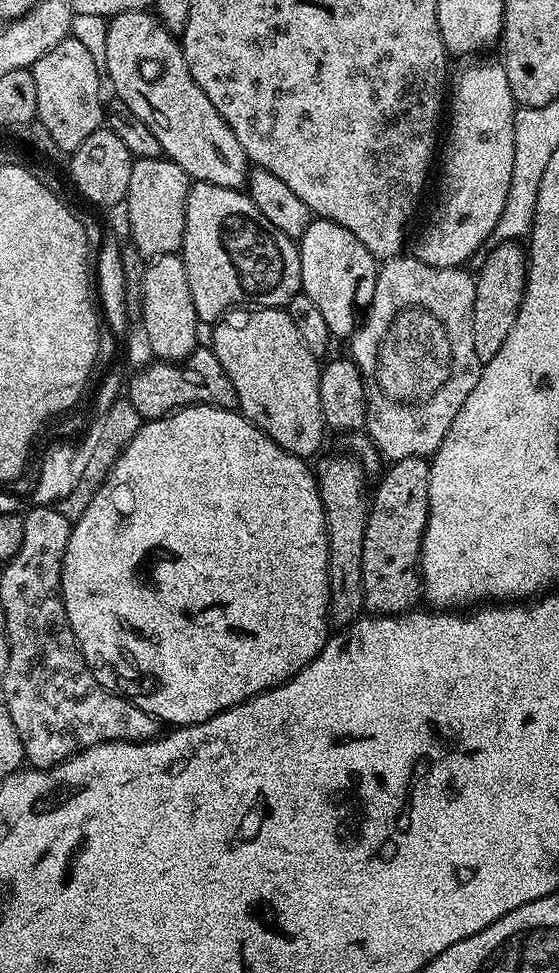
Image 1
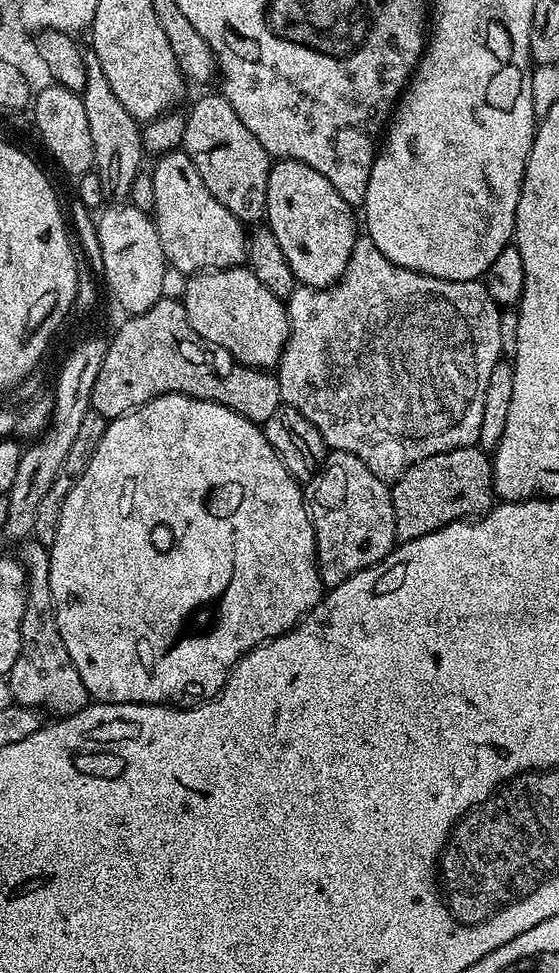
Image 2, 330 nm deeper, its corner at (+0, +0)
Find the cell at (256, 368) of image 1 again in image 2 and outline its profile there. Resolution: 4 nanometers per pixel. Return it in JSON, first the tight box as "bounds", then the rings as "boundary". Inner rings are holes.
{"bounds":[182,266,290,370],"boundary":[[[247,266],[238,268],[217,268],[207,272],[198,272],[187,277],[185,294],[182,299],[186,318],[190,326],[200,335],[205,345],[225,348],[233,356],[237,365],[246,368],[272,370],[277,367],[284,353],[284,347],[290,334],[288,309],[279,296],[270,294]]]}

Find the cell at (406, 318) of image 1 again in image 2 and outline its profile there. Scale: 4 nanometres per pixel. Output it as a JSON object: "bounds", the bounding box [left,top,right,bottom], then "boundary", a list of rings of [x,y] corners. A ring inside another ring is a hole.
{"bounds":[278,234,502,481],"boundary":[[[367,234],[356,237],[356,245],[350,254],[344,277],[329,288],[306,288],[297,286],[286,298],[290,334],[284,353],[278,365],[280,398],[283,403],[298,409],[316,427],[318,434],[328,443],[329,449],[349,452],[361,460],[379,480],[395,481],[410,466],[419,460],[430,458],[439,452],[455,448],[473,447],[480,439],[482,430],[482,406],[486,406],[486,382],[490,382],[490,370],[501,360],[502,346],[499,333],[501,305],[488,293],[487,283],[480,280],[439,280],[433,276],[423,276],[411,272],[386,258]]]}

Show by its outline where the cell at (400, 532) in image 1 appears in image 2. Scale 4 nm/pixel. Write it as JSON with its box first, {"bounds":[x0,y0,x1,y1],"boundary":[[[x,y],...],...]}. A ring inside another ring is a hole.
{"bounds":[391,446,494,541],"boundary":[[[479,446],[439,452],[410,466],[391,490],[397,541],[422,538],[455,520],[479,518],[494,507],[492,461]]]}

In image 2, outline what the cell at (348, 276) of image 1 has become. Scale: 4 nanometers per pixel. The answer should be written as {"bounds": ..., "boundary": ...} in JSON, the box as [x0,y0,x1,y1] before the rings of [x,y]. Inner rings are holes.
{"bounds":[266,160,358,288],"boundary":[[[276,160],[273,163],[266,182],[266,224],[272,229],[274,238],[278,238],[278,246],[282,246],[282,254],[286,254],[290,270],[294,270],[297,285],[329,288],[344,277],[358,235],[358,216],[352,212],[355,212],[353,205],[346,203],[342,194],[338,194],[318,170],[310,170],[310,166],[297,160]]]}

